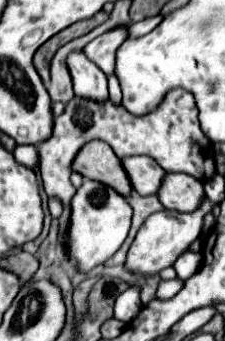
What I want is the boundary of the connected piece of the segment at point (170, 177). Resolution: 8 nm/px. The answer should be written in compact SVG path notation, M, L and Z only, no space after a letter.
M165 174L157 198L167 210L193 212L203 200L203 194L203 182L185 174Z

